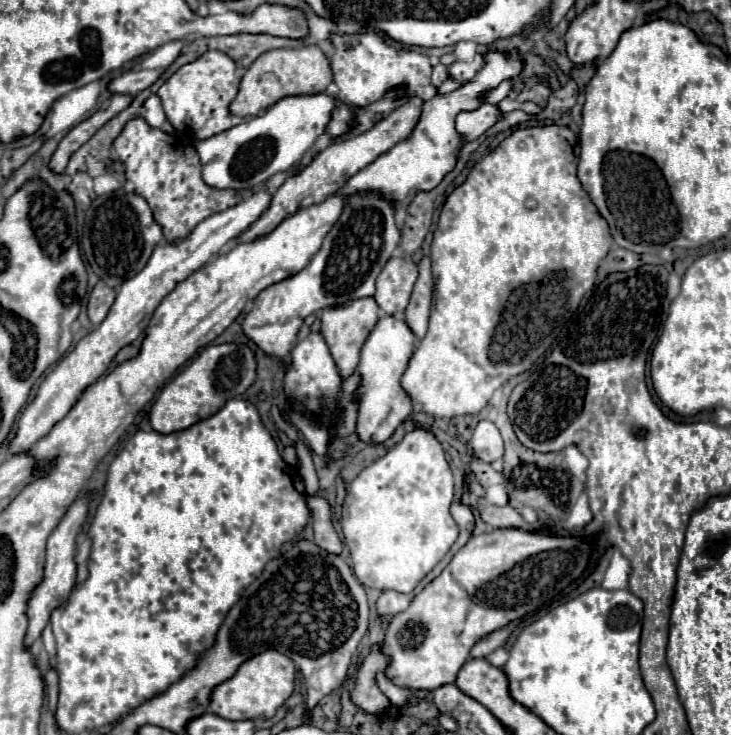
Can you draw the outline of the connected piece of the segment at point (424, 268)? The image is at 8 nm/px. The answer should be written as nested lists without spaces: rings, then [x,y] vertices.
[[[423,256],[419,260],[419,278],[415,282],[409,306],[405,310],[405,320],[409,322],[411,330],[417,338],[425,336],[429,310],[431,310],[431,298],[433,298],[433,278],[431,278],[431,258]]]

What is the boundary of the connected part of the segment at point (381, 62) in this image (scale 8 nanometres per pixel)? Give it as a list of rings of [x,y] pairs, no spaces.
[[[367,32],[361,36],[355,48],[347,48],[339,42],[339,36],[333,36],[335,52],[331,56],[331,68],[335,74],[335,82],[339,84],[339,100],[349,106],[367,106],[369,102],[377,102],[385,96],[389,88],[405,86],[409,96],[419,96],[421,100],[429,100],[437,94],[437,88],[431,84],[431,62],[427,56],[419,52],[399,52],[383,42],[379,34]]]

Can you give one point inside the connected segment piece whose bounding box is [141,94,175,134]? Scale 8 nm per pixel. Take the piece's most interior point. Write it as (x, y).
(151, 110)

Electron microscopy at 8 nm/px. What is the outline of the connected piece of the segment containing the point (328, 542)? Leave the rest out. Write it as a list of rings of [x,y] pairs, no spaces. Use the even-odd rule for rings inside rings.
[[[309,496],[309,510],[313,516],[313,530],[315,530],[315,544],[331,554],[341,554],[343,544],[331,524],[331,508],[321,496]]]

